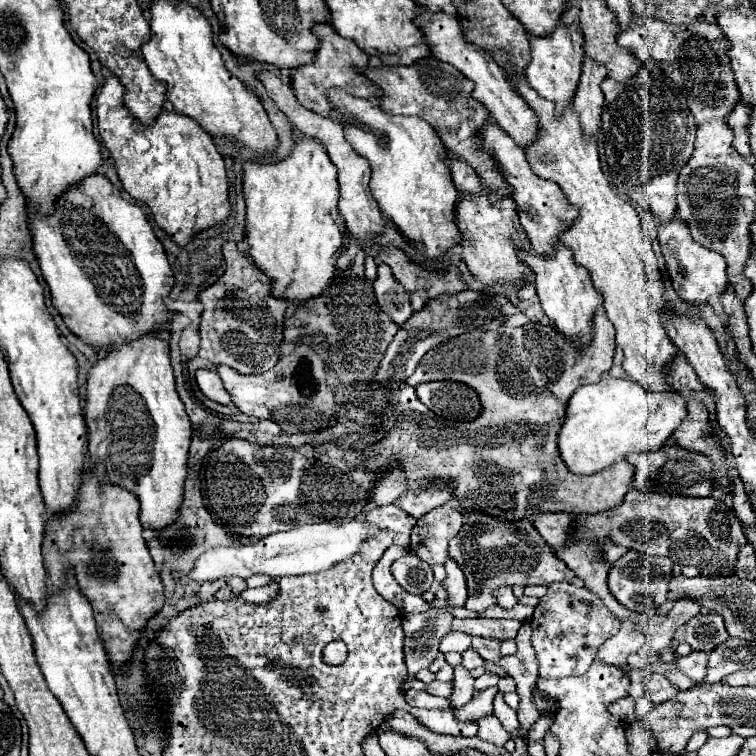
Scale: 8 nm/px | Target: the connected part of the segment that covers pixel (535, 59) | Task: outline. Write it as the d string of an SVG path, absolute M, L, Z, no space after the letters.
M558 24L556 30L550 36L544 38L530 38L530 46L532 46L532 62L526 68L526 80L530 84L530 88L534 88L538 92L540 98L550 100L556 104L556 116L562 116L562 112L568 108L568 104L572 102L576 88L578 88L578 80L582 74L582 60L584 60L584 36L580 32L580 26L564 26Z

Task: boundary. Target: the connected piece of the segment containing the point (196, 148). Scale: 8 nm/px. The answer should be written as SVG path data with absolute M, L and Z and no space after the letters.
M108 76L106 84L102 86L98 98L96 98L96 116L98 116L98 130L104 146L110 150L118 176L122 180L124 190L144 202L156 220L156 224L178 244L186 246L196 234L222 224L230 216L230 198L228 198L228 176L226 166L220 156L220 152L214 146L214 140L192 120L186 116L180 116L176 112L166 112L156 118L152 126L144 126L140 120L136 120L130 110L124 106L124 86L118 82L118 78Z

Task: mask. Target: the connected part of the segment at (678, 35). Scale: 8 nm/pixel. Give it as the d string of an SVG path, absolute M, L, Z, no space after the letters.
M634 18L632 26L620 32L618 44L630 50L640 62L654 60L660 66L660 70L680 88L680 92L684 92L696 124L712 118L728 120L728 114L736 108L740 92L726 54L730 44L718 24L694 20L688 26L676 26L656 18Z

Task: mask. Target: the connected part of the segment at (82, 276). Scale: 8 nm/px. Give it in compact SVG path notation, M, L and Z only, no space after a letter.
M96 174L96 176L90 176L90 178L84 178L80 184L76 184L74 188L70 188L58 202L56 202L56 210L52 216L40 216L40 214L32 214L30 216L30 228L32 228L32 238L34 238L34 254L40 262L40 270L44 274L44 280L48 282L50 286L50 294L52 294L52 304L60 310L62 318L64 318L64 324L68 326L68 330L72 334L76 334L82 342L86 342L88 346L92 346L94 350L104 350L112 344L122 344L122 342L132 342L132 340L138 340L146 334L162 334L166 332L166 326L172 318L172 312L166 308L164 304L164 298L170 294L170 290L174 288L174 274L172 274L172 268L168 264L168 258L164 254L164 248L160 244L160 240L154 236L152 232L152 226L144 214L144 210L140 206L134 206L130 202L126 202L120 192L110 184L110 180L102 174Z

